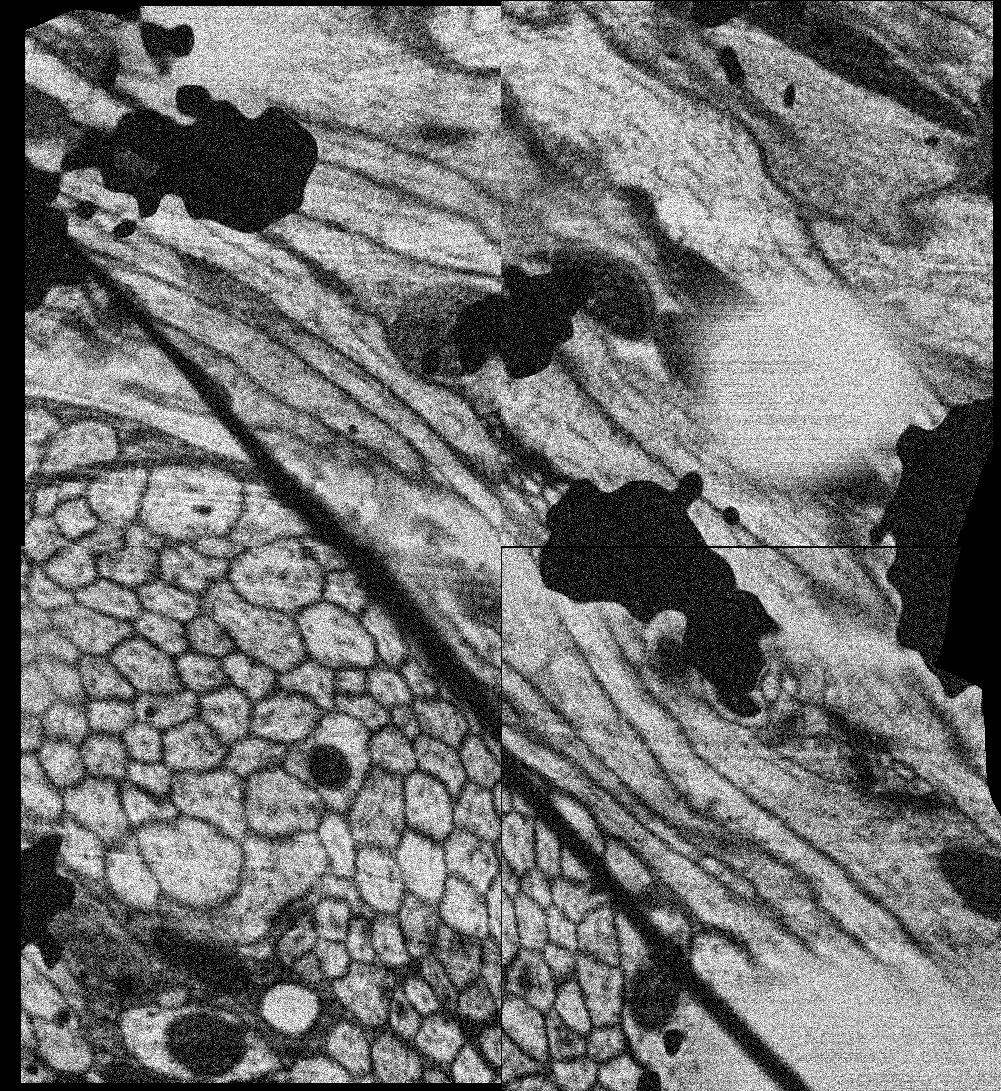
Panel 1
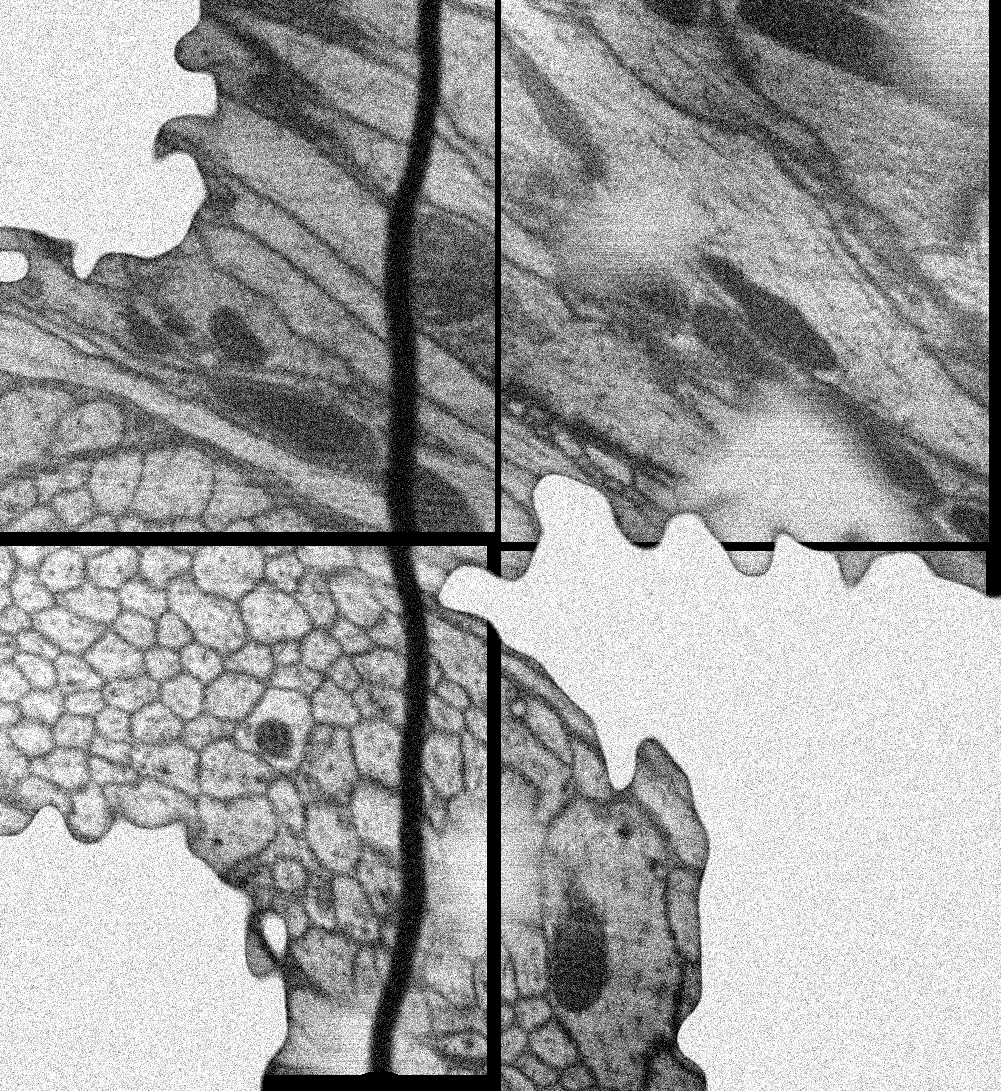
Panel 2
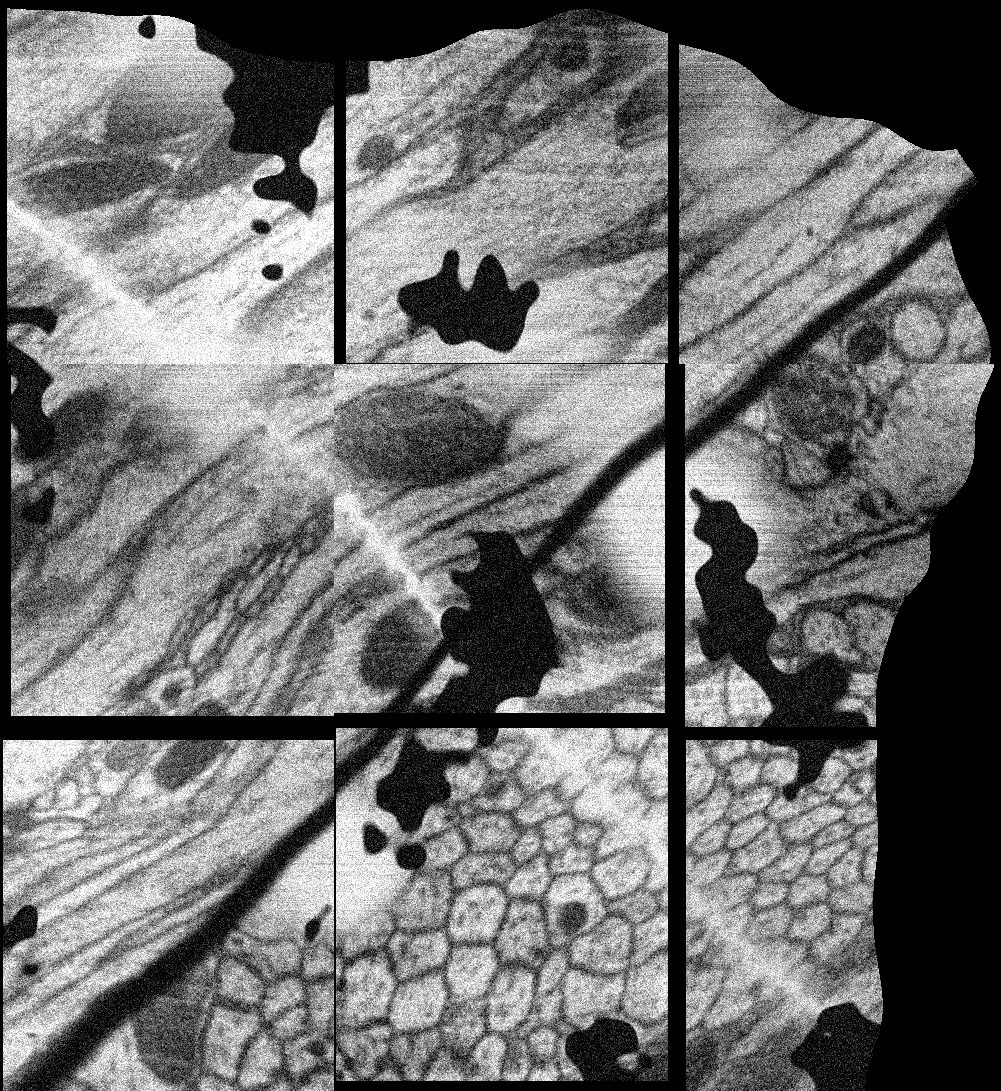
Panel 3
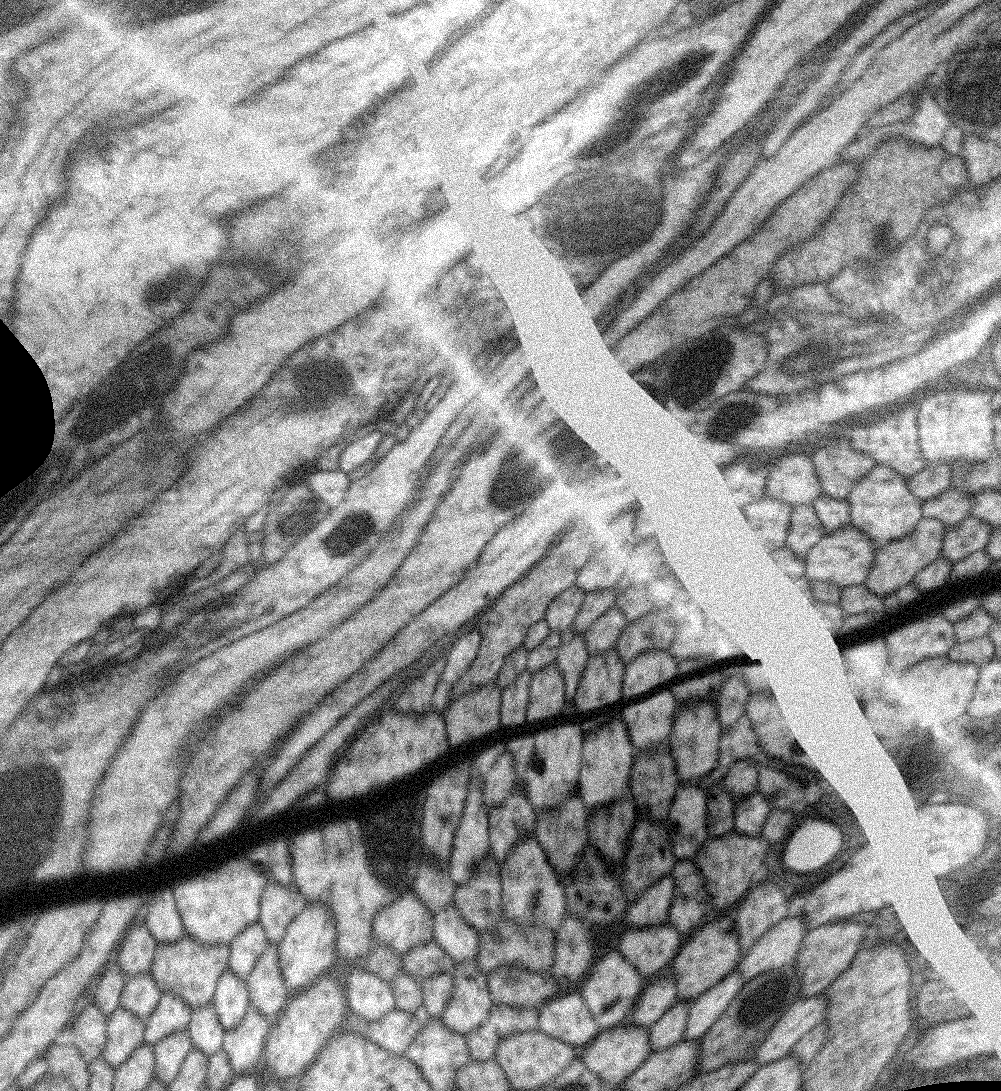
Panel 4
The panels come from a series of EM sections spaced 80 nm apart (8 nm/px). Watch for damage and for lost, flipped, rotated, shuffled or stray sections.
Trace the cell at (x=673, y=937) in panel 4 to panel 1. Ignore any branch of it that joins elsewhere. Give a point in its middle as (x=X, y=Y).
(x=440, y=1039)

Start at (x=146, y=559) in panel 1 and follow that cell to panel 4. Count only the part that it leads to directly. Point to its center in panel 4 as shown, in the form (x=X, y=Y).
(x=998, y=510)

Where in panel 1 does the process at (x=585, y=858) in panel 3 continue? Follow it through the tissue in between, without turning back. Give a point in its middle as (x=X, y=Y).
(x=365, y=708)

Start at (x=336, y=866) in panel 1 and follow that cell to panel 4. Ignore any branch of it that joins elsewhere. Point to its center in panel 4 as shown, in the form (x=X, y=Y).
(x=730, y=704)

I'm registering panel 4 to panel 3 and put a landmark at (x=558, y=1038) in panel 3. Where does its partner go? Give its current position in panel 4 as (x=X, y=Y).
(x=760, y=775)

